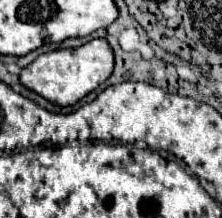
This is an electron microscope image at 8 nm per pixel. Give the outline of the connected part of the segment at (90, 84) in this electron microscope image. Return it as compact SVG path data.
M93 38L81 44L79 48L61 48L41 54L29 66L23 68L21 84L59 106L71 106L79 102L83 96L87 96L91 90L95 90L101 82L105 82L111 76L113 66L115 56L109 42L103 38Z

